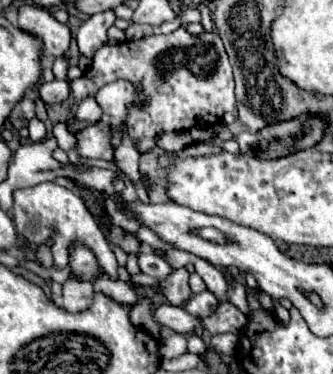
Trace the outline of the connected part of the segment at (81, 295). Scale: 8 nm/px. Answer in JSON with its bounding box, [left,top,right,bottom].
[62,278,94,312]

